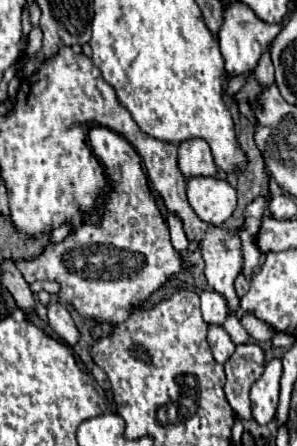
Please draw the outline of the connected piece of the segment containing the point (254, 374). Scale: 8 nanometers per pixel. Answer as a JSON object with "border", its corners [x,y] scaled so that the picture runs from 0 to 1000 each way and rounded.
{"border":[[[811,771],[798,776],[791,794],[758,816],[758,892],[778,906],[785,924],[818,937],[845,942],[845,901],[838,874],[859,852],[886,839],[892,794],[865,771]]]}

